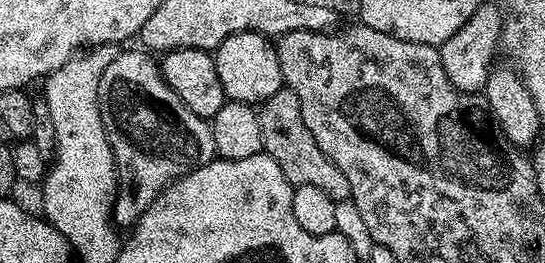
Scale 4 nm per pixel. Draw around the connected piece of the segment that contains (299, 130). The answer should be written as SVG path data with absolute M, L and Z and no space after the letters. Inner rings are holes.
M282 86L273 97L269 97L258 108L259 120L261 121L261 141L263 151L277 165L281 165L281 173L291 182L292 188L301 185L313 185L317 189L323 190L330 199L350 200L351 190L349 181L325 153L321 153L321 145L313 141L313 133L305 129L305 121L301 117L301 101L297 101L297 93L293 93L289 88Z

